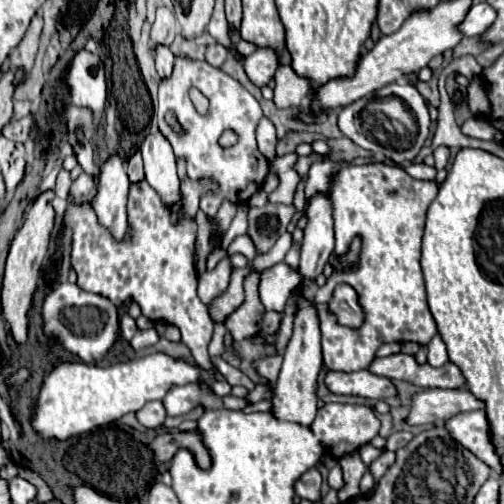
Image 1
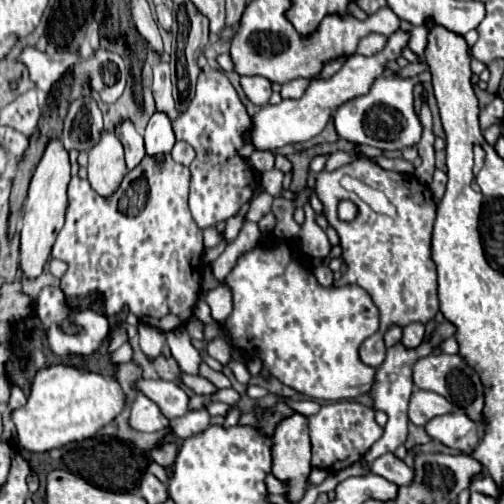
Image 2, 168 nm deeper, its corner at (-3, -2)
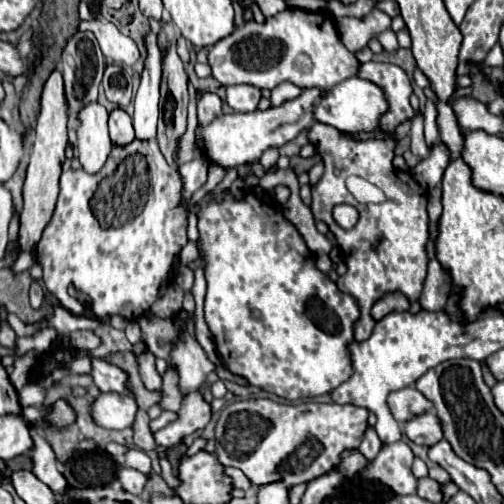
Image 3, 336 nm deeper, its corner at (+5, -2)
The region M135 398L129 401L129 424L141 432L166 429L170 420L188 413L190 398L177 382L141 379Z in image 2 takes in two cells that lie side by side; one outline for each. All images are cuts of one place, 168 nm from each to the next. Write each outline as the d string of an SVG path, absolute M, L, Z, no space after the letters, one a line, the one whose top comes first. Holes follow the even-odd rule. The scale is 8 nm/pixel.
M143 378L137 382L136 391L152 399L169 420L188 413L190 398L177 382Z
M141 392L129 401L129 424L141 432L154 433L166 429L170 420L162 415L160 407Z

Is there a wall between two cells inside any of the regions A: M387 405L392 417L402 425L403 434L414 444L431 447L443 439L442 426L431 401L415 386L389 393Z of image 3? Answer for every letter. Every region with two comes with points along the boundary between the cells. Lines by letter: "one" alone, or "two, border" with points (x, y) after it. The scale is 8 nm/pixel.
A: two, border (433, 411), (426, 410), (416, 414), (402, 425)

